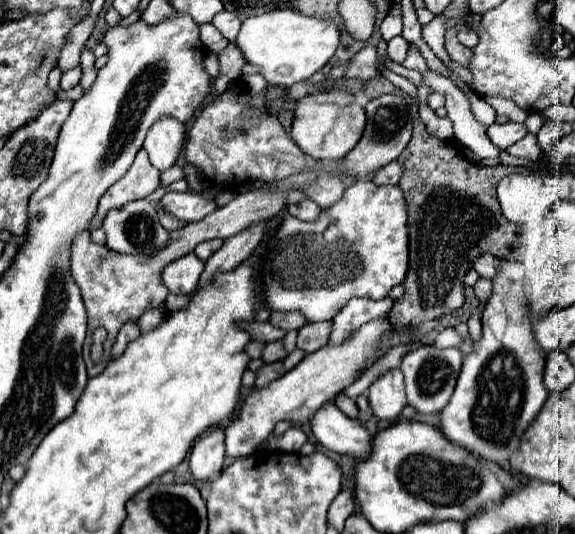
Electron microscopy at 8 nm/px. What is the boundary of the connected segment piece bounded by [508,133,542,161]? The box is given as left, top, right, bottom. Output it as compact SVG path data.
M528 133L528 135L522 137L518 143L514 143L514 145L508 149L508 153L514 155L514 157L526 157L526 159L536 161L542 151L540 151L540 147L538 147L538 143L536 143L536 135Z

